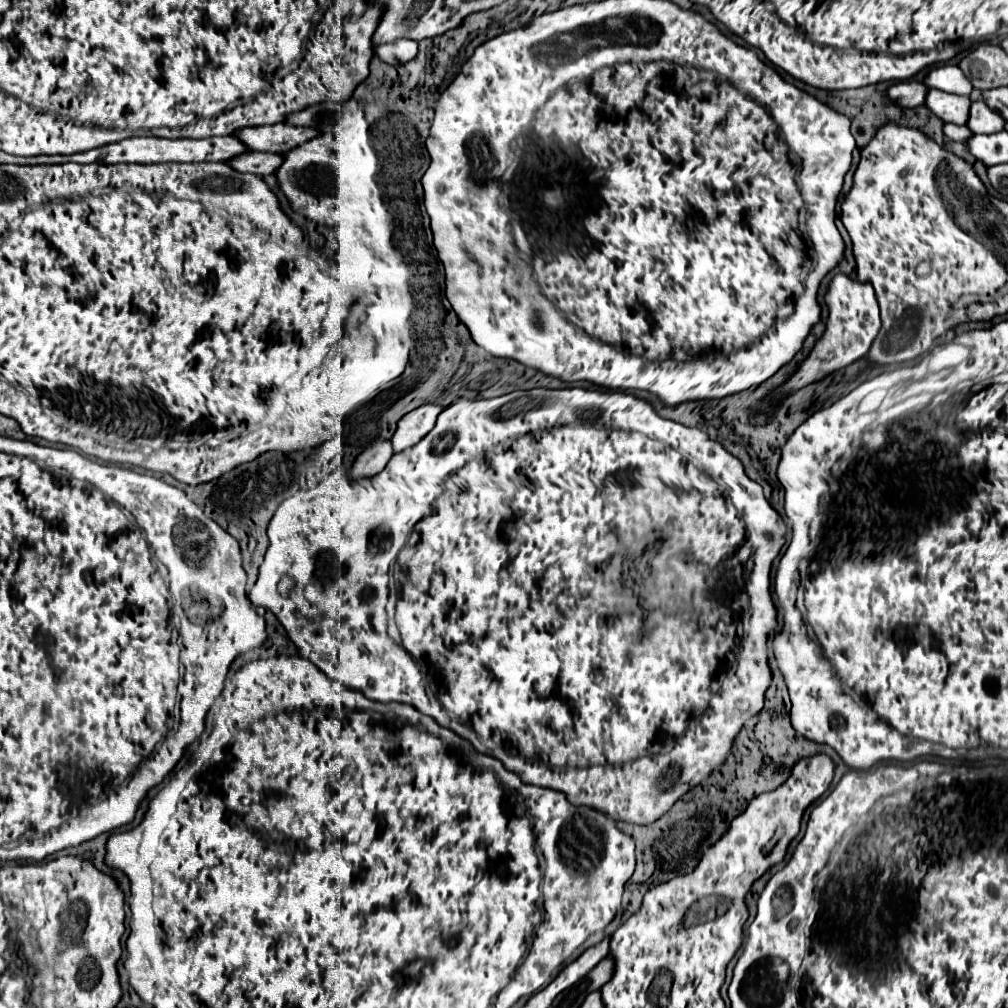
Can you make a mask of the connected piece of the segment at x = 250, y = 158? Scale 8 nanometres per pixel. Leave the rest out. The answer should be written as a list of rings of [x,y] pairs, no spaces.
[[[247,152],[243,158],[233,158],[227,162],[237,172],[251,172],[257,176],[273,174],[281,166],[281,154],[267,154],[267,152]]]

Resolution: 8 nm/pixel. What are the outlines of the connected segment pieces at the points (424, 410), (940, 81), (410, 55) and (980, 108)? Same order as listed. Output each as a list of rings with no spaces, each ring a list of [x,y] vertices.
[[[425,404],[425,406],[411,410],[409,414],[405,414],[399,420],[399,426],[391,438],[393,454],[399,454],[399,452],[415,446],[421,438],[425,438],[431,432],[431,428],[435,426],[435,420],[441,410],[443,408],[437,404]]]
[[[951,64],[931,70],[927,74],[927,78],[923,80],[923,84],[927,88],[939,88],[943,92],[959,94],[959,96],[969,96],[973,90],[971,82],[965,78],[965,74],[959,70],[959,66],[951,66]]]
[[[401,38],[375,48],[375,54],[387,64],[405,64],[417,56],[417,42],[409,38]]]
[[[983,100],[971,104],[967,128],[973,134],[993,134],[997,130],[1003,130],[1003,126],[1005,126],[1005,120],[997,112],[989,110]]]

